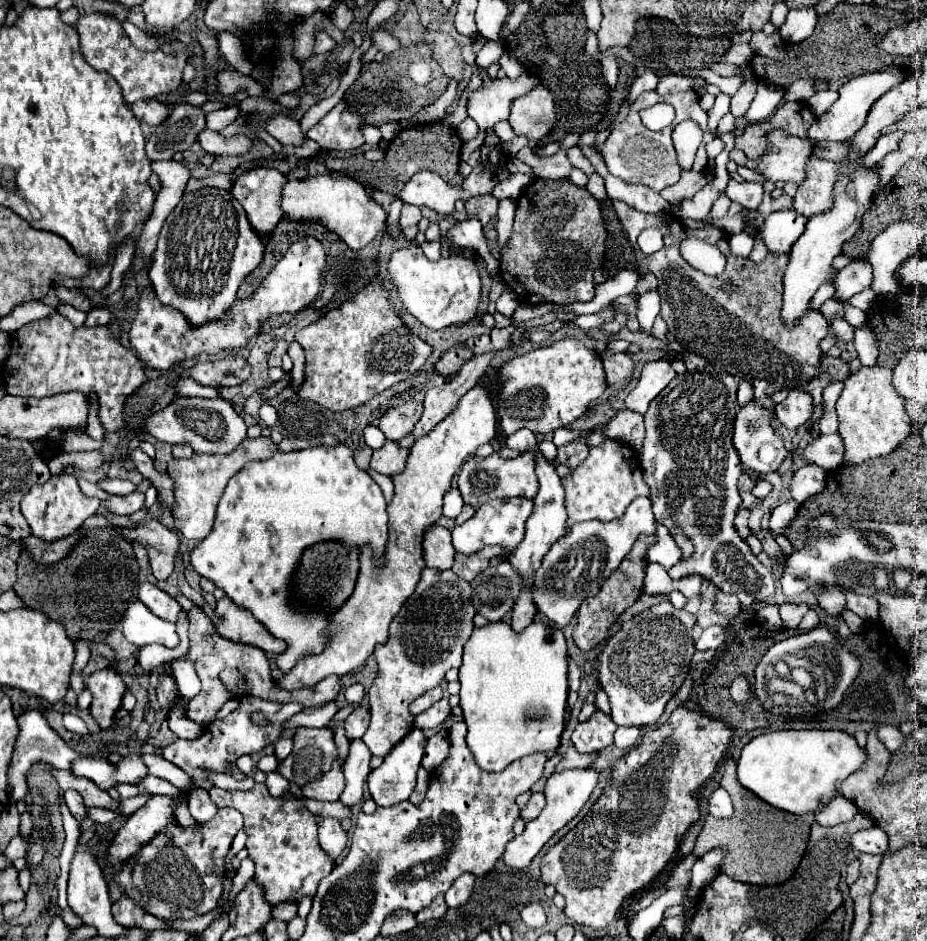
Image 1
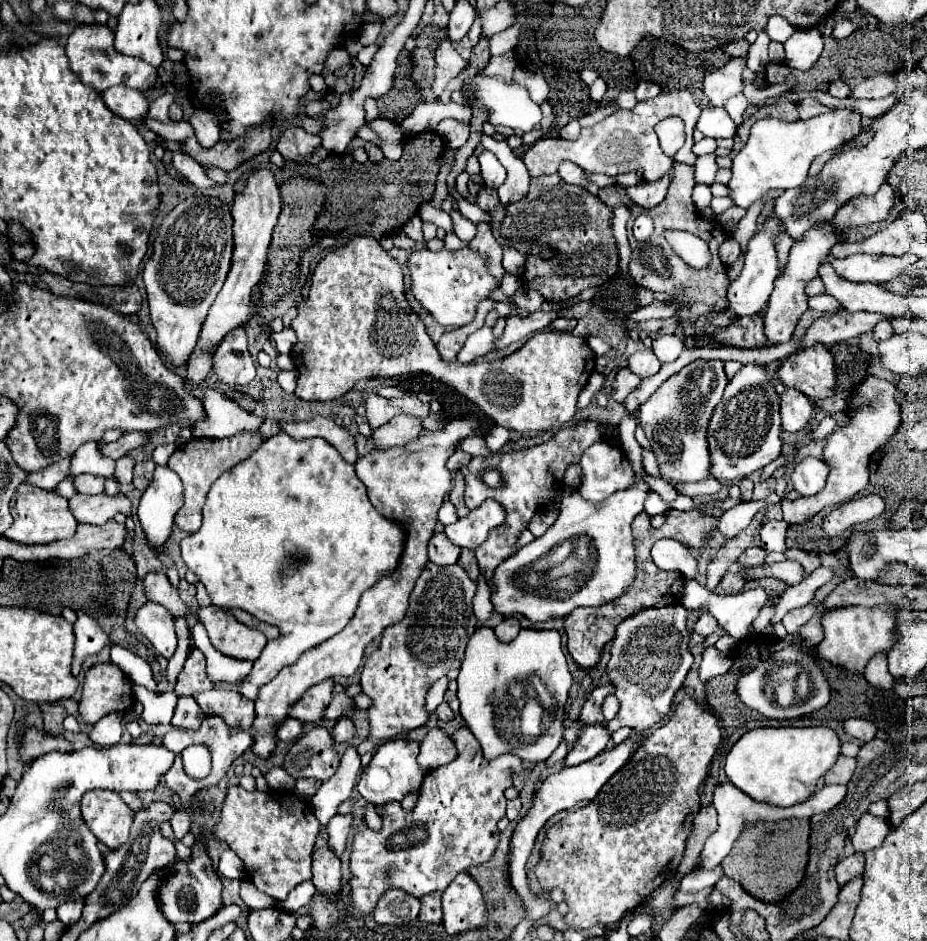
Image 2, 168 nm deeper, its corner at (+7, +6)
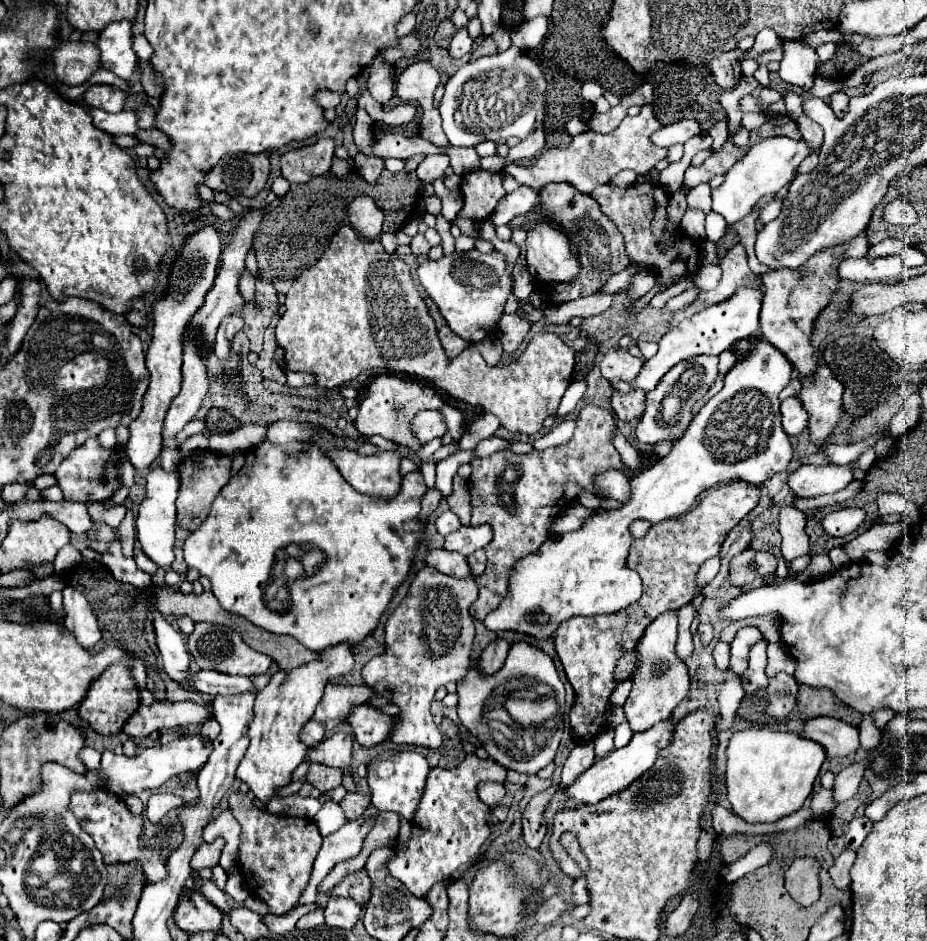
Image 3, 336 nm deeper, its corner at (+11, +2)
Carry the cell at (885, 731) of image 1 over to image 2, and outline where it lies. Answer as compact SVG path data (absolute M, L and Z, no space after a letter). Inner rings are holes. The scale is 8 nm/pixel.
M846 719L846 721L842 721L842 727L844 727L844 731L850 737L854 737L854 739L858 739L862 743L872 741L874 739L874 733L876 733L874 723L872 721L866 721L866 719Z

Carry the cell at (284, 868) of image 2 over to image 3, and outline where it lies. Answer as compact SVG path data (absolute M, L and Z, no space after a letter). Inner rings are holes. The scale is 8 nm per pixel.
M242 791L230 793L228 805L230 813L242 827L238 867L246 877L252 893L270 907L270 913L290 911L310 879L312 863L322 845L318 827L312 819L274 815L266 809L258 809Z

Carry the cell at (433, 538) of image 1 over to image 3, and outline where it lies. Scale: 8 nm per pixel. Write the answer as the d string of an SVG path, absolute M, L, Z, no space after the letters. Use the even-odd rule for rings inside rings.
M430 549L426 555L426 565L440 573L454 575L454 577L472 575L466 557L462 557L460 553L454 553L454 551L446 551L446 549Z

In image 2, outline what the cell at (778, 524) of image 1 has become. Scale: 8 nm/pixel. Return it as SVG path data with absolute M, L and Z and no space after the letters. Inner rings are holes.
M766 521L760 527L760 535L762 535L762 547L766 551L778 551L784 553L786 551L786 521Z

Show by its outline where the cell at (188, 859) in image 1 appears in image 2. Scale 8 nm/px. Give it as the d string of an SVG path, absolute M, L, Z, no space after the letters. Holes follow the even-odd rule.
M196 841L196 845L192 847L190 861L176 859L172 865L174 865L172 867L174 875L166 877L160 889L160 903L162 903L162 911L168 917L168 921L200 923L200 921L206 921L206 917L212 917L214 913L218 913L218 909L222 907L222 881L212 869L212 861L206 853L204 843Z

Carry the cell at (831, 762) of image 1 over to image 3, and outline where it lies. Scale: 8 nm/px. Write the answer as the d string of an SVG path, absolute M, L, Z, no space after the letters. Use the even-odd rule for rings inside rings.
M748 729L732 735L726 749L726 789L732 809L746 821L776 821L798 811L808 799L826 751L798 733Z

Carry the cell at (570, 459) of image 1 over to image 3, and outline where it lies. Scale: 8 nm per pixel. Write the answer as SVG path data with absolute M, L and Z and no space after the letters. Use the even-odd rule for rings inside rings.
M586 405L584 409L590 411L580 411L574 437L564 445L522 455L514 451L498 451L470 463L472 475L468 479L468 489L472 523L490 523L494 531L494 539L484 549L488 555L488 567L476 577L480 597L470 607L474 619L484 621L486 615L502 603L506 597L508 573L514 561L542 545L562 507L572 503L582 489L594 493L592 477L598 469L616 467L626 471L618 451L612 445L612 431L616 429L612 413L596 405Z

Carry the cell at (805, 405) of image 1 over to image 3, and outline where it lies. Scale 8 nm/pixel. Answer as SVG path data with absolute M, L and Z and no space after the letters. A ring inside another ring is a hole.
M798 397L784 399L780 411L782 411L782 427L790 437L802 433L808 427L808 413L804 411Z

